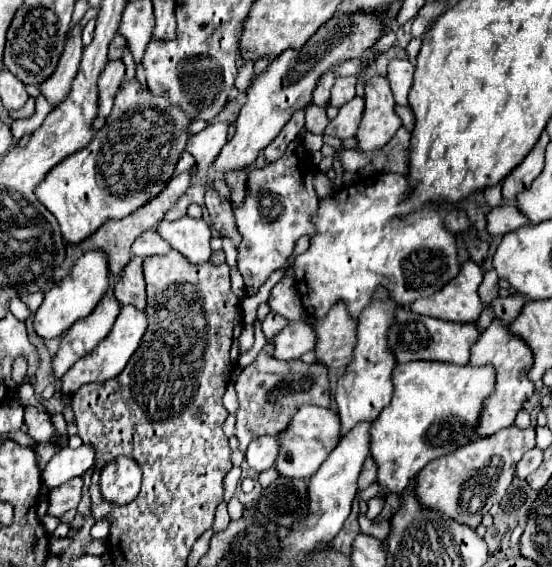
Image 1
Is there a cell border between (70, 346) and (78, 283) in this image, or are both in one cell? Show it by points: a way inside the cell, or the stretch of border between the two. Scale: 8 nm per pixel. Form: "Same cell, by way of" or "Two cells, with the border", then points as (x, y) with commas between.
Two cells, with the border (62, 337), (73, 324), (90, 316), (91, 312), (94, 312), (99, 300), (102, 300), (103, 296), (106, 295)

